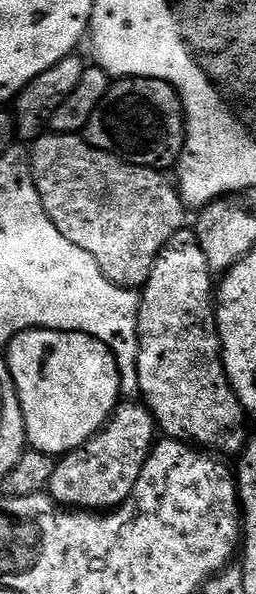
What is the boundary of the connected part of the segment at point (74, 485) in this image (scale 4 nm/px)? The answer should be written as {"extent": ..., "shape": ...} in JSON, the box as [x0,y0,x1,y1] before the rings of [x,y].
{"extent":[47,401,157,512],"shape":[[[121,401],[94,437],[57,461],[47,493],[61,508],[111,512],[134,492],[134,484],[138,484],[157,438],[156,421],[143,401]]]}

